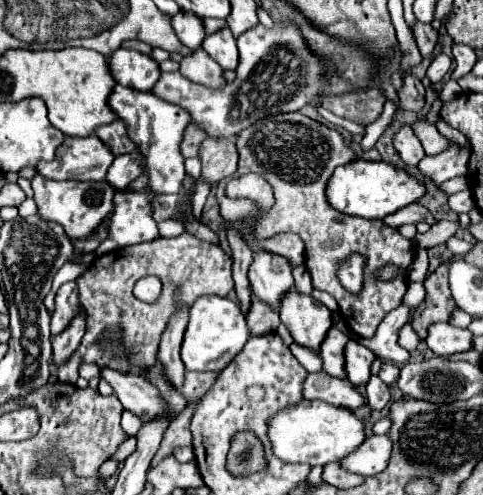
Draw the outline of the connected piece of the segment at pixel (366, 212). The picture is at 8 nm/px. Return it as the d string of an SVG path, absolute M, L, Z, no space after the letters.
M352 161L334 171L328 181L326 197L334 209L348 215L358 215L366 219L382 219L410 203L416 203L426 193L424 183L420 183L414 175L404 169L386 163L386 161Z

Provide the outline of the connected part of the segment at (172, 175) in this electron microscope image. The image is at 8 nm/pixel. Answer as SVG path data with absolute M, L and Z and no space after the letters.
M124 85L114 87L110 95L110 107L128 125L130 139L140 147L142 155L146 157L146 167L150 173L150 191L180 193L182 181L186 177L180 143L184 139L184 129L190 123L190 113L170 101L162 101L150 91L134 91Z

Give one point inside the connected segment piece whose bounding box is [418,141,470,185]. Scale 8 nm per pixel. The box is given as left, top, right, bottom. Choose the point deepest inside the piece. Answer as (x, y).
(452, 162)

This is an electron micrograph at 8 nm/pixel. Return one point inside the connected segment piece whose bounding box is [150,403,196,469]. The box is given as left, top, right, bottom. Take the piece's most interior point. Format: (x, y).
(177, 435)

